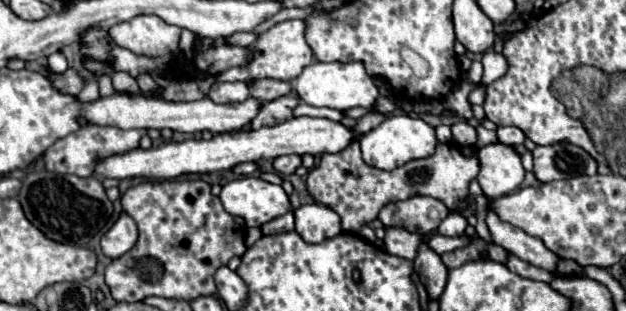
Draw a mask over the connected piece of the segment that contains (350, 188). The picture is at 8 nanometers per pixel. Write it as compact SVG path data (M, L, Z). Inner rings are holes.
M479 124L477 142L471 156L463 154L463 150L453 140L447 144L439 142L431 156L421 158L421 160L411 160L401 168L385 172L363 162L359 142L357 138L353 138L353 142L349 142L345 150L337 154L321 154L319 166L313 168L307 176L307 190L317 202L333 208L341 216L343 232L359 234L361 226L365 222L375 220L379 216L377 212L381 210L381 206L385 206L391 200L405 200L411 196L433 196L441 200L449 210L455 208L455 202L469 194L469 182L477 178L479 174L481 164L477 158L477 150L489 144L497 144L497 142L499 142L497 134ZM345 166L351 166L351 168L345 168Z

